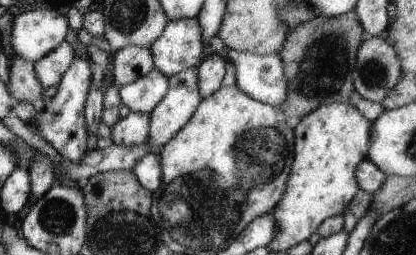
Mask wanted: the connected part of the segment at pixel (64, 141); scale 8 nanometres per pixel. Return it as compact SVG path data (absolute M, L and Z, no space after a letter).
M74 57L71 67L63 74L58 90L28 123L42 139L51 144L64 161L79 161L87 153L87 125L83 109L89 87L92 85L91 61L87 57Z

